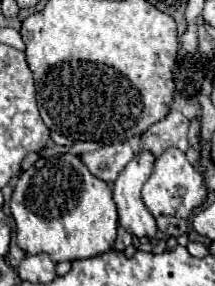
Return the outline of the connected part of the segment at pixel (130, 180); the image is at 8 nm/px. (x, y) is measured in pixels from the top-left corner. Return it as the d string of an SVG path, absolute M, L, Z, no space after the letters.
M137 153L113 185L113 199L119 211L119 225L137 239L155 239L157 233L155 219L141 201L141 187L149 179L153 163L155 159L151 153Z

